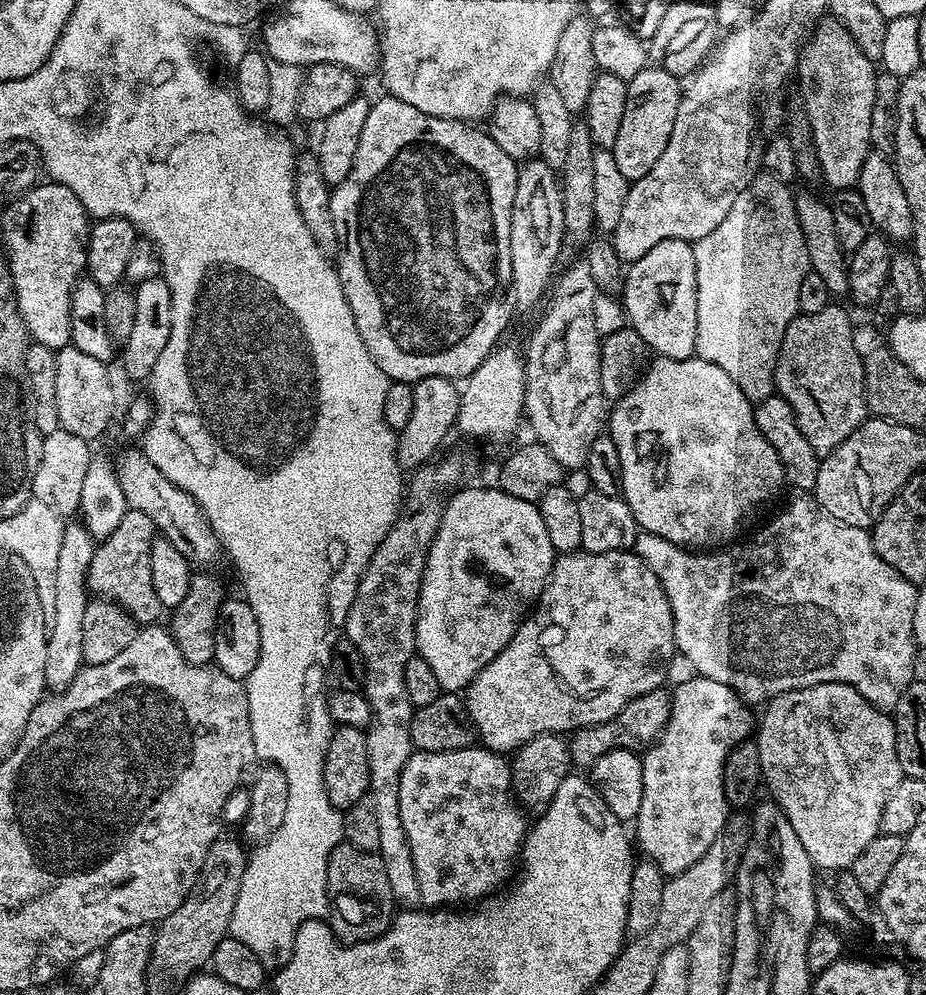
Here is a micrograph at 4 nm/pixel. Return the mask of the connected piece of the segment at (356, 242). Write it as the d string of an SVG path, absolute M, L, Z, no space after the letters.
M381 96L380 101L372 104L370 114L366 114L366 126L362 126L362 138L358 138L358 154L354 154L356 165L345 180L332 188L330 214L334 218L337 233L342 234L342 248L344 244L340 264L338 260L342 290L346 294L346 302L350 302L350 310L354 314L358 334L362 334L362 342L366 342L366 350L370 350L374 362L378 362L389 381L415 385L417 380L435 376L467 378L501 343L500 335L507 330L508 323L512 320L512 312L514 313L514 301L510 291L510 214L514 202L518 162L510 158L510 154L506 154L506 150L502 150L498 142L490 139L487 131L480 129L479 132L475 123L422 114L422 110L406 106L406 102L396 96Z

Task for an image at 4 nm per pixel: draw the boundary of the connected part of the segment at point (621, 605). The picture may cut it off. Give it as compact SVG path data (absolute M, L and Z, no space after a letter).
M583 550L566 552L557 555L553 560L546 586L540 592L534 607L520 621L514 638L510 638L510 642L500 651L498 658L491 660L468 685L466 689L468 717L472 719L475 735L483 747L489 748L491 752L512 754L523 744L533 740L535 736L541 736L547 732L571 734L578 728L589 728L612 720L614 714L618 714L630 702L634 702L634 698L644 696L665 683L664 675L668 672L668 663L671 662L672 656L676 655L674 618L670 610L670 602L658 578L650 570L650 566L646 566L646 562L642 562L642 558L636 555L635 551L607 552L606 554L594 554Z

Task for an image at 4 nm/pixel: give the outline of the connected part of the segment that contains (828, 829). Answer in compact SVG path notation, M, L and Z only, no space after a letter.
M816 684L812 688L799 688L793 692L781 692L779 696L767 701L763 709L764 717L759 717L758 727L754 732L754 739L758 746L758 758L762 762L762 784L773 801L779 803L780 808L790 818L790 826L794 826L794 834L798 834L798 842L802 842L802 850L812 860L817 869L836 868L835 870L851 869L854 858L874 842L876 836L881 835L880 823L882 822L882 808L886 806L886 798L898 786L902 778L898 766L898 750L896 749L896 726L893 717L883 708L876 708L869 700L862 698L858 690L848 684Z

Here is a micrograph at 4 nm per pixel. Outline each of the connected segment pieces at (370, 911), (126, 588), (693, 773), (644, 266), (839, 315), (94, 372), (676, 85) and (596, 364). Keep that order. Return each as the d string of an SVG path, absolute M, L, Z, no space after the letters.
M347 842L339 844L328 859L328 898L327 923L336 940L345 946L373 940L392 926L394 901L390 881L376 852L367 852Z
M129 508L118 522L118 530L96 545L96 553L90 562L88 571L88 590L93 597L103 598L125 608L129 616L140 626L152 626L157 623L166 609L158 602L158 593L154 591L154 582L150 575L150 550L158 538L154 522L138 510Z
M692 674L689 677L689 680L671 689L670 718L655 744L643 753L642 806L638 806L634 821L635 847L639 851L641 848L644 851L641 853L653 860L663 870L665 877L677 876L686 870L686 866L694 866L694 862L698 862L698 858L710 850L714 838L718 838L730 815L730 805L722 786L724 763L732 745L749 739L754 732L753 709L738 693L730 690L730 686L722 686L722 682L714 682L714 678L705 676Z
M687 240L658 242L623 273L622 312L627 323L657 357L693 359L698 334L698 294L694 250Z
M830 302L818 310L818 314L797 314L790 326L786 326L786 334L780 343L774 388L786 402L790 402L798 430L806 434L806 442L814 446L817 454L827 454L842 446L842 442L846 442L869 415L868 403L864 400L863 362L852 339L853 329L853 317L848 316L839 303Z
M71 346L56 352L56 377L51 391L58 406L59 427L89 442L95 442L107 430L116 408L116 392L108 377L108 367L105 361L90 358L90 354L82 354L82 350Z
M649 66L634 74L634 78L627 81L627 85L626 110L618 126L618 142L610 151L626 179L635 182L652 169L658 158L662 158L662 150L666 150L666 142L670 142L674 118L680 105L682 84L678 77L665 68Z
M584 262L570 265L560 277L555 277L551 292L556 301L545 310L528 340L524 412L526 424L536 435L535 443L546 446L564 469L580 470L586 454L590 454L590 442L606 428L606 398L600 381L602 337L594 326L594 298L598 289L590 276L590 266Z

